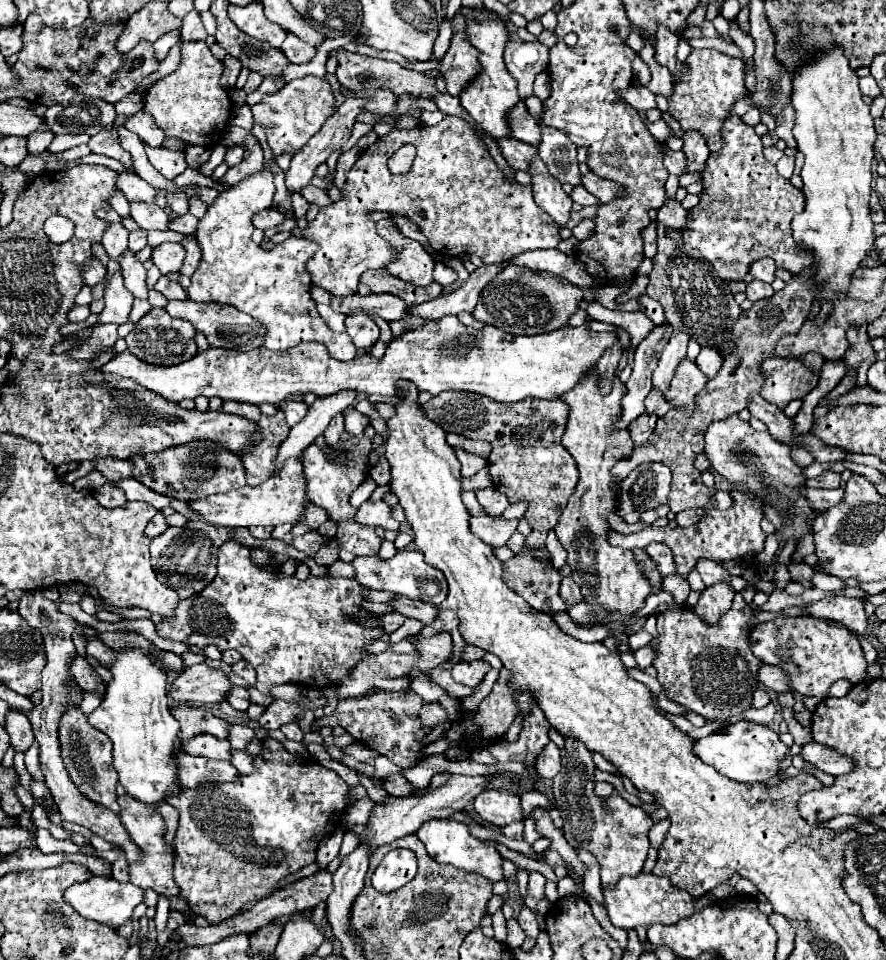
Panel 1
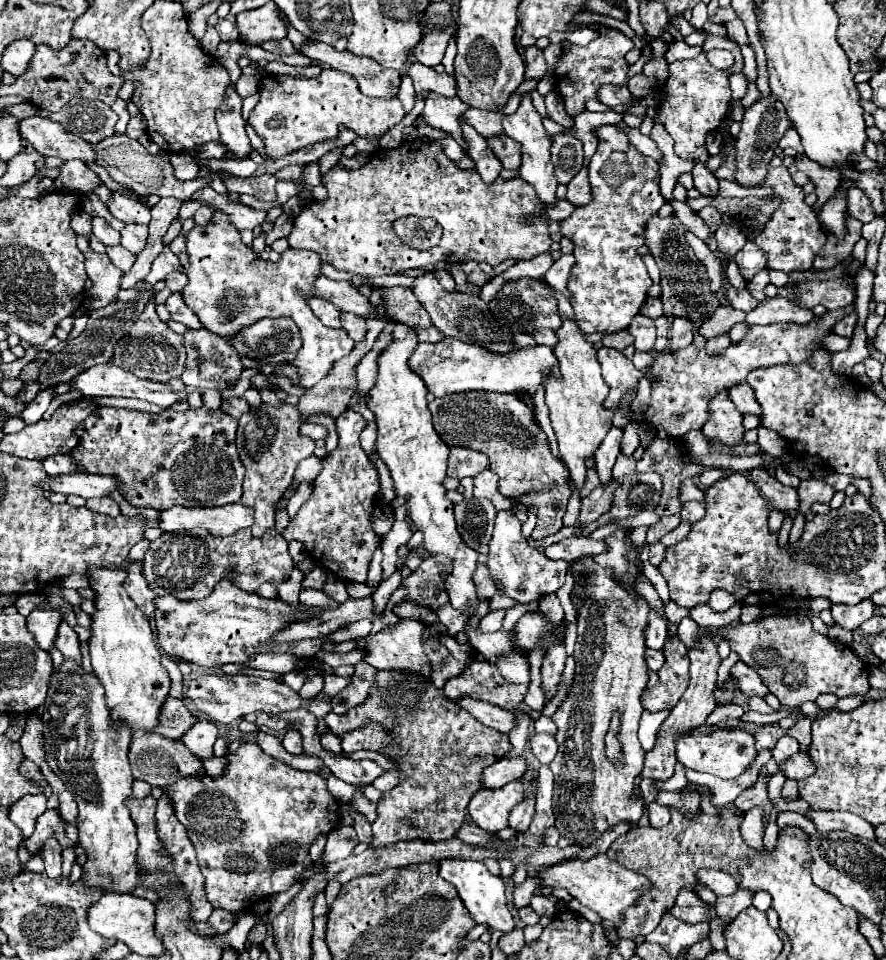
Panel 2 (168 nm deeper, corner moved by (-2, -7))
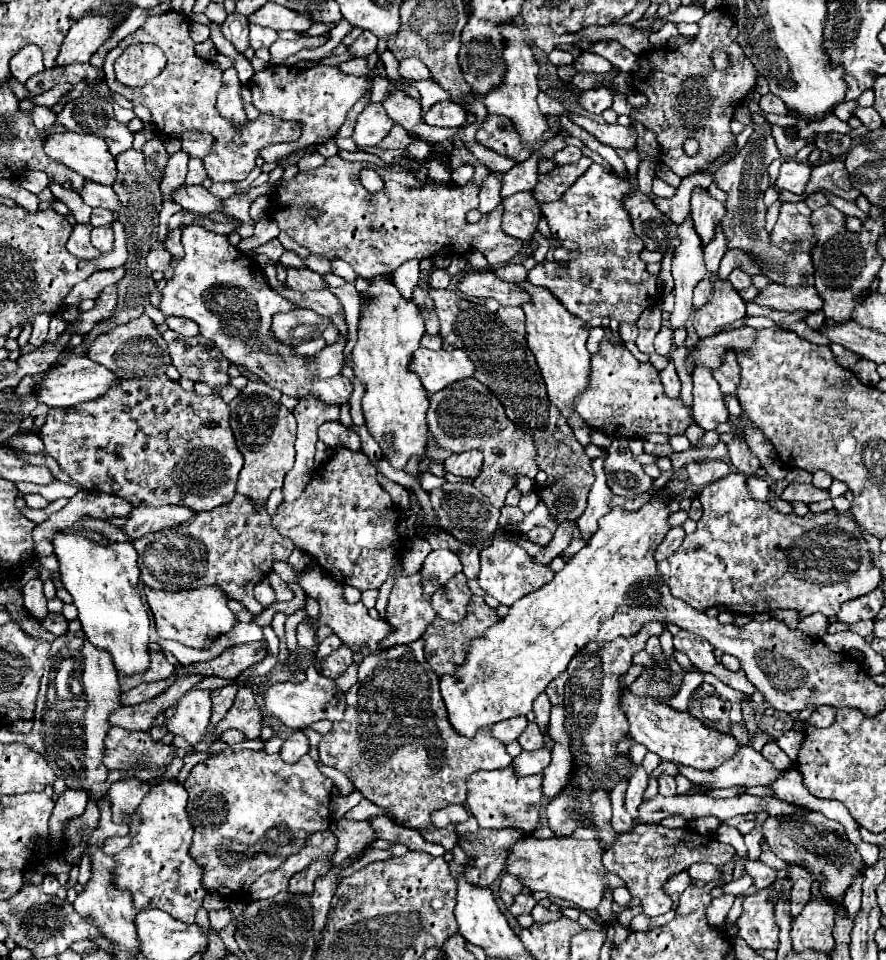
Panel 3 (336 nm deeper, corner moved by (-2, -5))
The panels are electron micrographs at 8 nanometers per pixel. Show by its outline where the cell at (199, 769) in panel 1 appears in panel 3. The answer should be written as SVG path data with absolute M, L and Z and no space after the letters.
M110 728L106 736L104 764L110 770L166 770L176 758L176 746L154 742L150 732L128 732L124 728Z

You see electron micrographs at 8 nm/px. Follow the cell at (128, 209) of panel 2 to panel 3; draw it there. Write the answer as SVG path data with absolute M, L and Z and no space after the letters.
M86 182L80 196L92 208L106 208L110 212L120 212L120 198L116 196L116 192L110 186L102 186L102 184L96 184L96 182Z

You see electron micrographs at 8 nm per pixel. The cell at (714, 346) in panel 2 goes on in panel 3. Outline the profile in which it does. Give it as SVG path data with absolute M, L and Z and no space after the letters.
M722 280L712 286L714 300L694 312L694 328L700 338L714 336L716 332L722 332L722 328L746 316L744 300L734 292L728 280Z

